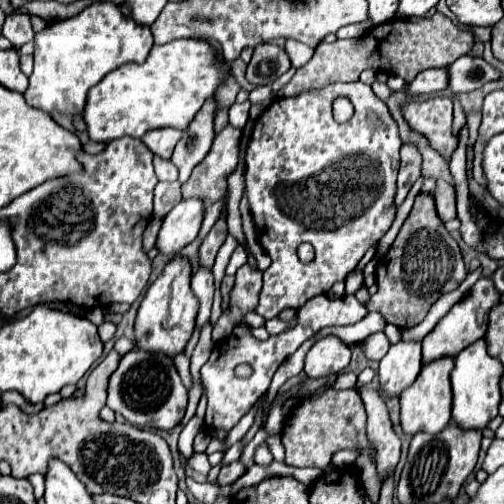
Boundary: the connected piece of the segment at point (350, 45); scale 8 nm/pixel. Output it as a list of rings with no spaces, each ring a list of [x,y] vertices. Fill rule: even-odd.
[[[436,12],[430,18],[404,18],[404,20],[390,20],[378,24],[364,36],[362,42],[358,40],[336,40],[334,44],[318,44],[314,58],[296,70],[292,80],[278,90],[278,96],[296,96],[306,90],[322,88],[334,82],[356,82],[360,72],[366,68],[378,68],[386,74],[398,74],[406,82],[414,80],[418,72],[428,68],[446,68],[458,56],[464,56],[472,50],[474,38],[468,30],[458,28],[452,24],[444,14]]]

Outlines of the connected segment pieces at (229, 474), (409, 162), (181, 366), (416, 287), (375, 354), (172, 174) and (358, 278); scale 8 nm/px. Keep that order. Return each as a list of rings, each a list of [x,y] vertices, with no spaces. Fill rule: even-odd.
[[[238,460],[238,462],[230,462],[230,464],[224,464],[220,474],[218,474],[218,482],[224,486],[224,484],[232,484],[236,482],[242,474],[246,474],[246,466]]]
[[[412,144],[402,146],[400,150],[402,162],[400,162],[400,174],[398,174],[398,192],[396,192],[396,206],[400,206],[408,194],[408,190],[412,188],[412,184],[420,178],[420,152],[418,148],[414,148]]]
[[[178,352],[176,356],[174,356],[174,362],[176,362],[176,370],[178,370],[178,374],[182,376],[182,382],[186,384],[186,388],[190,388],[190,358],[184,354],[184,352]]]
[[[418,194],[390,252],[376,266],[378,292],[370,296],[366,310],[380,312],[386,324],[394,324],[402,330],[412,328],[424,320],[430,306],[442,294],[456,290],[466,274],[460,248],[442,226],[434,208],[434,198],[430,194]]]
[[[383,331],[369,335],[362,341],[365,356],[372,361],[380,361],[388,352],[390,343]]]
[[[154,156],[154,168],[156,168],[158,180],[168,180],[168,182],[178,180],[178,170],[174,168],[174,164],[170,164],[170,160],[162,160]]]
[[[363,270],[351,272],[345,280],[346,296],[354,295],[354,292],[363,284]]]

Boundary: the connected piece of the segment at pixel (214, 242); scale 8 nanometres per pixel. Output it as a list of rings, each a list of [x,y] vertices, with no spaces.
[[[220,216],[216,220],[216,224],[212,226],[212,230],[208,232],[208,236],[204,238],[202,246],[200,246],[200,266],[206,266],[206,268],[212,268],[214,266],[214,258],[216,258],[220,246],[224,244],[226,236],[228,236],[226,218]]]

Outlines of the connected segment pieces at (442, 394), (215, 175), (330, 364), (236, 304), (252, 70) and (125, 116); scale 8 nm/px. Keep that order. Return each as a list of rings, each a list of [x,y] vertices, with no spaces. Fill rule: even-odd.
[[[442,356],[434,362],[428,362],[422,366],[422,372],[414,380],[412,386],[408,386],[400,394],[400,424],[406,434],[418,434],[418,432],[430,432],[436,434],[444,430],[452,420],[452,388],[450,388],[450,372],[454,368],[454,358]]]
[[[230,124],[216,134],[212,150],[194,168],[190,180],[182,184],[184,198],[200,198],[204,200],[204,206],[208,208],[226,194],[228,190],[226,178],[238,166],[240,136],[242,136],[242,130]]]
[[[336,336],[316,340],[308,350],[304,372],[308,378],[324,378],[328,374],[340,374],[350,362],[350,348]]]
[[[246,262],[236,272],[236,284],[230,292],[230,310],[226,314],[222,314],[214,326],[214,332],[212,332],[214,342],[230,336],[234,330],[234,324],[240,322],[246,312],[256,308],[260,290],[262,290],[262,272],[254,270]]]
[[[262,44],[254,48],[254,56],[248,64],[246,78],[256,86],[266,86],[288,70],[290,70],[290,58],[282,46]]]
[[[182,38],[182,40],[172,40],[162,46],[154,46],[146,58],[144,64],[124,64],[122,68],[116,68],[110,72],[106,78],[102,78],[86,98],[86,108],[84,108],[84,122],[90,140],[94,142],[110,142],[122,136],[132,136],[132,138],[142,138],[148,130],[154,128],[178,128],[184,130],[196,112],[202,108],[206,98],[210,98],[218,86],[224,82],[228,76],[228,64],[218,64],[214,50],[204,42],[204,40],[194,40],[194,38]]]

